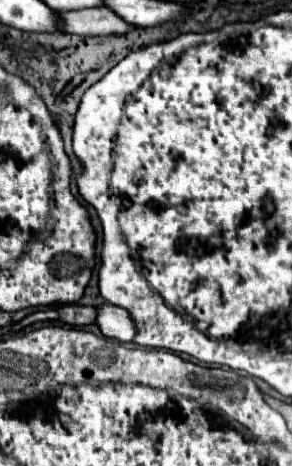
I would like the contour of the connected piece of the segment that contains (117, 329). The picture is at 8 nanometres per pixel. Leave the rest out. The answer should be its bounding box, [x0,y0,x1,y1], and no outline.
[95,304,135,342]

